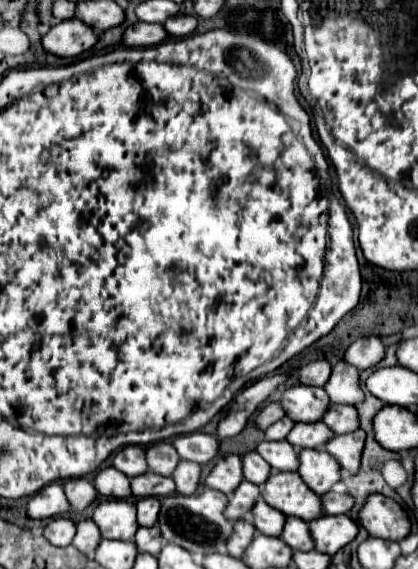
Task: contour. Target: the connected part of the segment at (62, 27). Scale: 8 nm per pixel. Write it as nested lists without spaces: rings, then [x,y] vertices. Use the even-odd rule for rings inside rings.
[[[77,18],[63,20],[49,28],[49,32],[41,38],[41,44],[47,52],[55,56],[77,56],[85,50],[89,50],[97,42],[97,36],[89,26],[85,26]]]

